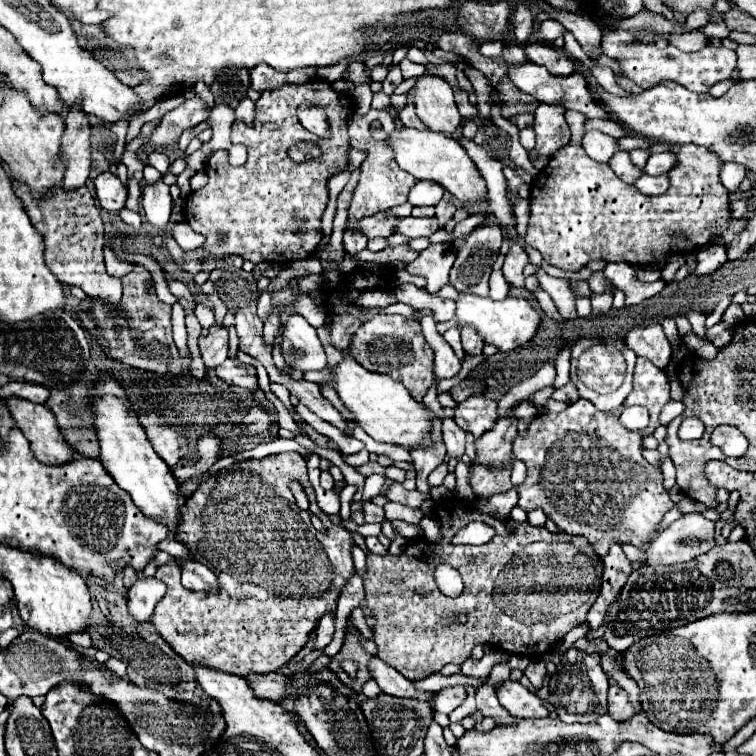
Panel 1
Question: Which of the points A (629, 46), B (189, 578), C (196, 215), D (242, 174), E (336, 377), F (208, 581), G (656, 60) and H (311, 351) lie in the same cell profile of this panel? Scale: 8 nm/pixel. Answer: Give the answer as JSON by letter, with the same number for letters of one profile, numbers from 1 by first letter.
{"A":1,"B":2,"C":3,"D":3,"E":4,"F":2,"G":1,"H":5}

